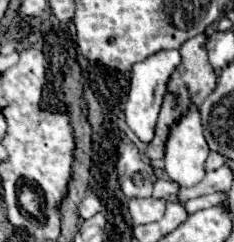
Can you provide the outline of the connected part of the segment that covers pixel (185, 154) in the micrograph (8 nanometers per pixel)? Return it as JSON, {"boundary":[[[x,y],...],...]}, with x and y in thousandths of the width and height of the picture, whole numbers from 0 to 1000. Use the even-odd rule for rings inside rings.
{"boundary":[[[808,434],[722,525],[705,583],[705,707],[774,773],[842,764],[876,723],[893,607],[868,566],[850,450]]]}

